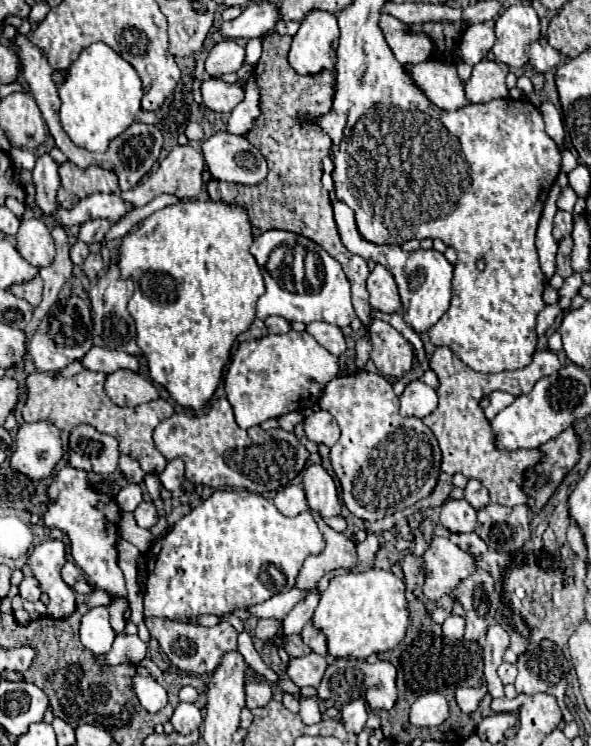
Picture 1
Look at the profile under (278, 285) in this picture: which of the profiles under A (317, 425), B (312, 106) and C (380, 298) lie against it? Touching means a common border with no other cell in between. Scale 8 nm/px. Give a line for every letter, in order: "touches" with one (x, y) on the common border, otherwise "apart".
A: apart
B: touches (325, 251)
C: apart

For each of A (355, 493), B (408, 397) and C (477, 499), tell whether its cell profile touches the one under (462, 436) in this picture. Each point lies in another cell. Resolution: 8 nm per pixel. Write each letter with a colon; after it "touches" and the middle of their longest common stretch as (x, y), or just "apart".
A: touches (436, 440)
B: touches (435, 408)
C: touches (483, 485)

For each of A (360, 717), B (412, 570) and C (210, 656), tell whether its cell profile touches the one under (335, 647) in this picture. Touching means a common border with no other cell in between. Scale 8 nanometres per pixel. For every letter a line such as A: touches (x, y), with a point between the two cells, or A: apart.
A: apart
B: touches (405, 586)
C: apart

